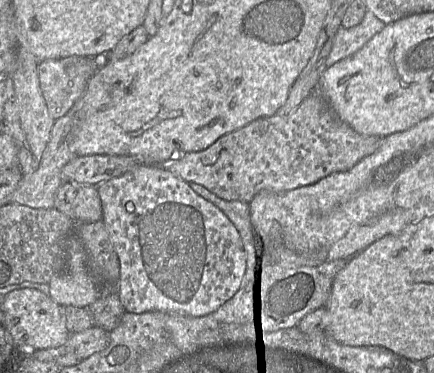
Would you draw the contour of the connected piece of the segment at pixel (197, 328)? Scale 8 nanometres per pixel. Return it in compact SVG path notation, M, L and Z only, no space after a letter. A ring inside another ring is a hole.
M189 183L189 185L194 192L222 210L235 225L246 251L246 269L237 292L214 312L199 317L159 312L164 315L165 327L173 343L184 355L193 354L203 348L235 344L275 345L275 334L262 331L265 328L261 326L259 318L254 312L254 297L265 284L265 277L267 277L267 239L261 238L252 225L249 203L224 200L200 184Z

